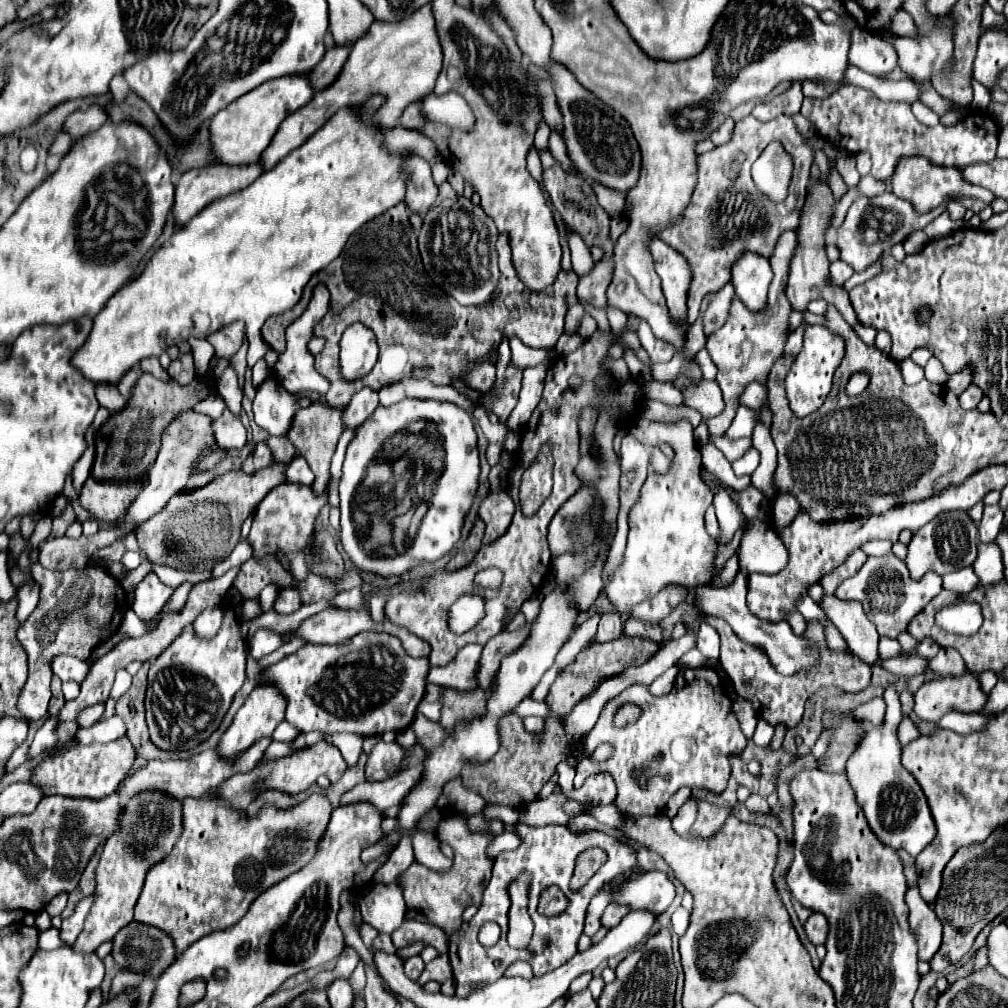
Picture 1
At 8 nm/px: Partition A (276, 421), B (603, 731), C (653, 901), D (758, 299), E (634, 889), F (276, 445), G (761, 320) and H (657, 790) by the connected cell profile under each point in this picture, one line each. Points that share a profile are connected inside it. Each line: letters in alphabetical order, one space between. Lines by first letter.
A
B H
C E
D
F
G

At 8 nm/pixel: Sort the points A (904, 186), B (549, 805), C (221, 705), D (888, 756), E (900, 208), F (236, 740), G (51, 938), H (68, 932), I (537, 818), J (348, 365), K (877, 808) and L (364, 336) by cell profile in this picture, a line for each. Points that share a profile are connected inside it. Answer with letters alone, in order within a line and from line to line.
A
B I
C
D K
E
F
G
H
J L

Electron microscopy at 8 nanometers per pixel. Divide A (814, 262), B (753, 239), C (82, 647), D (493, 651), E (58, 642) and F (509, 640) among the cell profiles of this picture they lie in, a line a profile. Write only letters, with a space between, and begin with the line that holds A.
A
B
C E
D F

